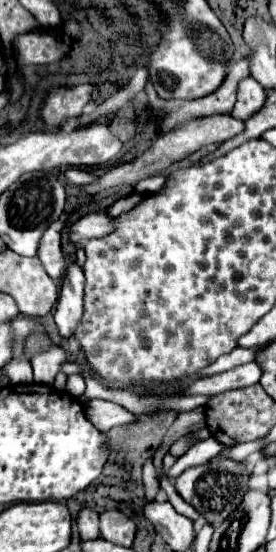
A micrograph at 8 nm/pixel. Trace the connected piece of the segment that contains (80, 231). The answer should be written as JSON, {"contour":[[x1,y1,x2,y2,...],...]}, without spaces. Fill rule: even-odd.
{"contour":[[101,212,101,214,87,214,83,216,81,220,77,220,73,226,71,226,71,232,69,232,69,238,71,242,87,242,91,238,101,238,103,234,111,234,115,230,113,226,113,216]]}

